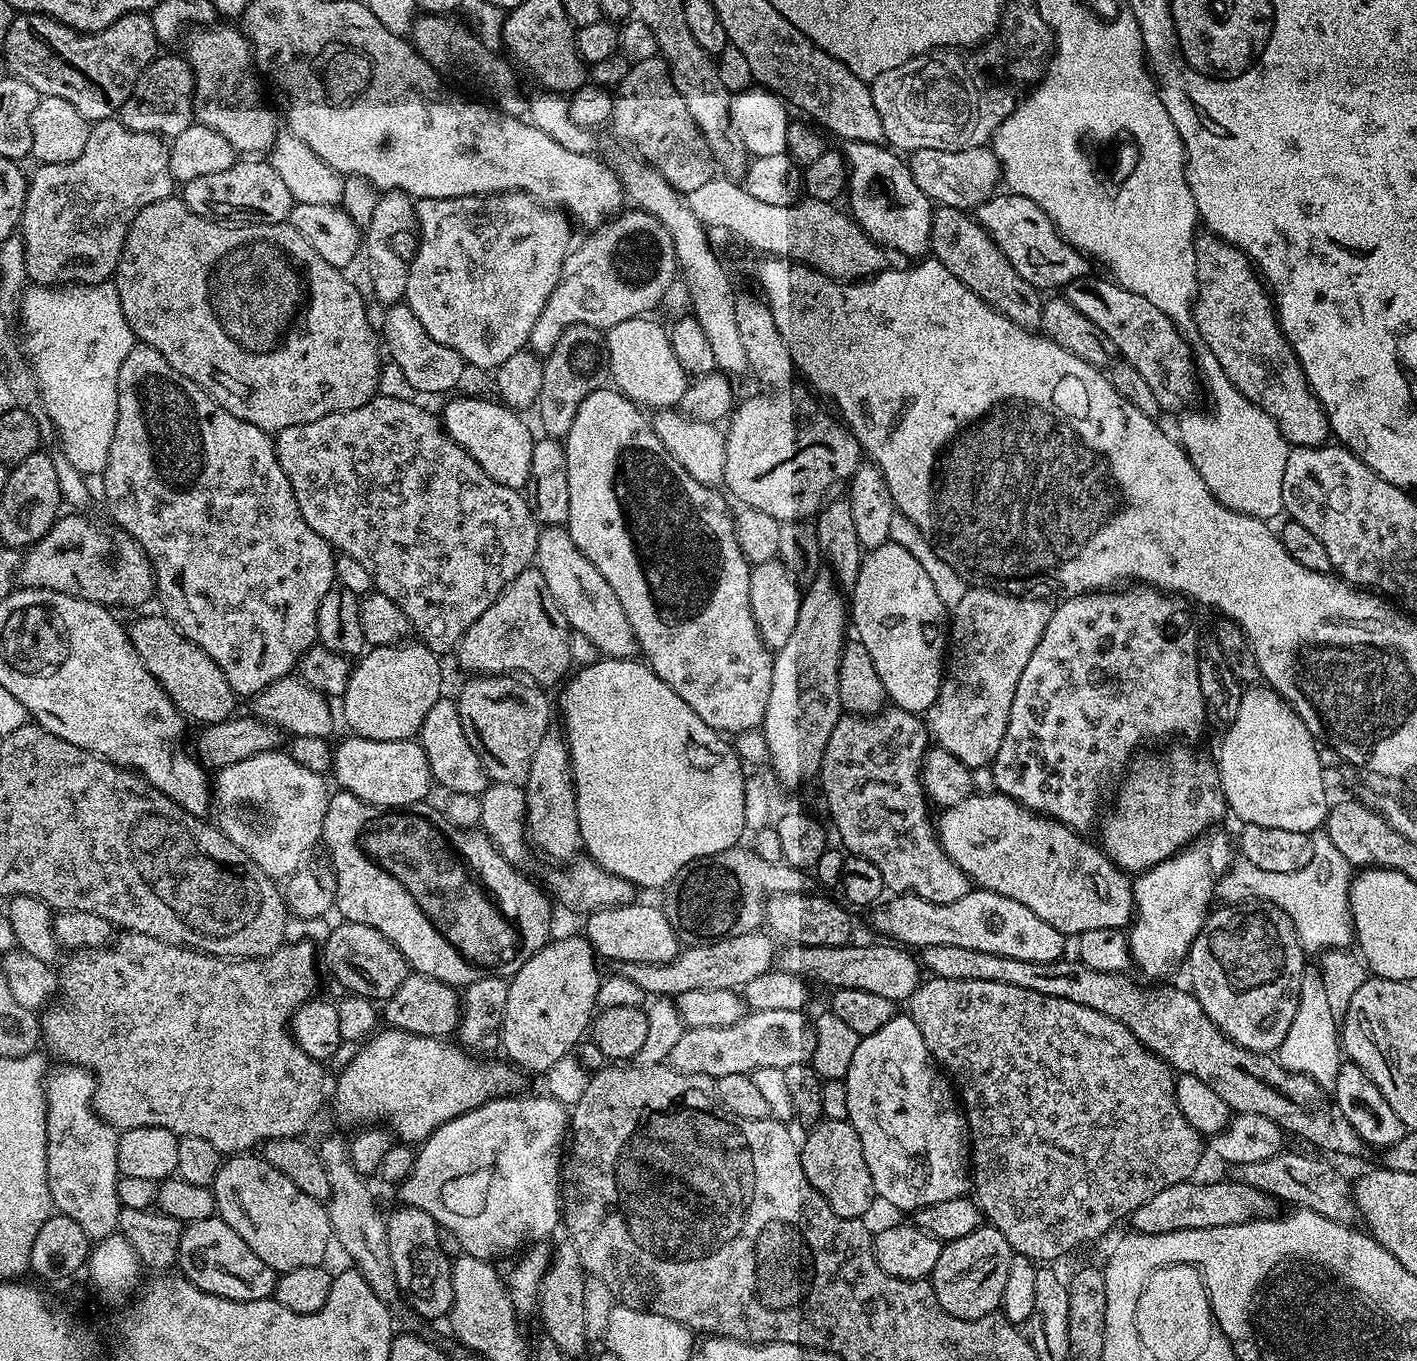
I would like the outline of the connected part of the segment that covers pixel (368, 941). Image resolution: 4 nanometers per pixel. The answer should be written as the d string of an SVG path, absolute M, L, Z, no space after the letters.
M340 922L340 925L329 934L322 944L322 960L328 963L328 968L332 971L332 976L351 995L364 996L373 1002L386 1002L402 986L402 982L410 974L408 960L398 949L390 943L387 938L378 930L374 930L365 924L350 924Z

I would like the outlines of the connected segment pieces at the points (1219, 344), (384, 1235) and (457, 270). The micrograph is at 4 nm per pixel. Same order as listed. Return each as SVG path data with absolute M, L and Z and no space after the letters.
M1200 234L1196 238L1196 293L1194 324L1200 327L1200 336L1205 340L1207 351L1218 358L1218 366L1230 378L1230 382L1250 402L1254 402L1270 418L1276 420L1289 445L1297 448L1314 448L1329 439L1330 429L1324 407L1312 393L1306 374L1280 329L1276 319L1276 305L1263 279L1258 275L1253 263L1245 252L1227 244L1219 236Z
M328 1136L319 1142L318 1149L332 1187L326 1207L335 1243L344 1247L345 1254L352 1259L351 1267L362 1274L366 1286L370 1286L370 1290L374 1290L374 1294L378 1294L384 1304L395 1305L395 1300L401 1299L402 1293L396 1286L394 1262L390 1262L388 1222L383 1215L380 1217L380 1212L376 1209L376 1200L368 1189L369 1181L354 1170L345 1141L340 1141L336 1136Z
M497 192L491 196L459 196L458 198L426 198L416 200L414 207L416 228L418 233L420 232L420 245L416 248L416 257L408 264L406 290L404 291L404 300L408 308L414 310L414 316L418 318L418 322L426 326L426 334L430 334L434 342L442 346L450 346L450 350L454 350L464 359L465 365L472 367L473 364L476 368L489 368L489 370L499 368L502 362L506 362L506 358L510 358L510 354L525 351L530 338L530 330L534 330L534 322L542 314L558 282L564 258L570 251L568 239L572 236L573 225L569 217L555 206L541 206L526 192Z

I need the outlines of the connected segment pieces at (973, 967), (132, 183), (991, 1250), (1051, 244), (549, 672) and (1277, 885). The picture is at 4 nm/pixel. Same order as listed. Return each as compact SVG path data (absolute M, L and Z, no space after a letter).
M930 946L923 949L919 953L918 960L925 969L928 968L933 977L941 980L985 980L986 982L1006 982L1010 986L1022 986L1026 990L1038 990L1038 994L1046 994L1054 998L1066 998L1070 1002L1078 1002L1082 1006L1090 1006L1090 1010L1098 1010L1098 1014L1106 1014L1110 1018L1114 1018L1118 1022L1122 1022L1122 1026L1126 1026L1130 1030L1130 1034L1134 1034L1134 1038L1138 1038L1138 1042L1142 1042L1148 1051L1153 1052L1156 1056L1161 1056L1177 1073L1193 1076L1202 1082L1206 1082L1206 1086L1210 1086L1210 1090L1214 1090L1214 1094L1218 1094L1218 1098L1222 1098L1222 1102L1228 1104L1229 1109L1233 1113L1239 1114L1262 1114L1262 1118L1270 1118L1280 1127L1285 1133L1293 1132L1296 1136L1301 1136L1308 1144L1313 1144L1321 1153L1333 1152L1336 1156L1356 1156L1360 1151L1365 1151L1366 1145L1364 1141L1358 1138L1358 1134L1354 1130L1354 1126L1350 1126L1350 1122L1346 1122L1346 1114L1342 1114L1342 1110L1336 1103L1333 1097L1329 1095L1325 1089L1320 1087L1318 1082L1314 1082L1309 1076L1304 1076L1300 1072L1291 1072L1277 1062L1275 1055L1266 1052L1251 1052L1242 1046L1235 1044L1229 1036L1222 1034L1222 1030L1218 1030L1218 1026L1214 1026L1214 1022L1210 1022L1210 1018L1202 1010L1202 1006L1198 1002L1198 998L1193 996L1191 991L1180 988L1164 988L1161 992L1147 992L1144 988L1139 988L1134 981L1131 980L1131 975L1122 972L1103 972L1102 970L1090 970L1090 966L1086 966L1079 958L1061 958L1054 962L1034 962L1033 960L1019 960L1018 958L1006 958L1002 954L986 954L986 950L966 950L966 946Z
M116 118L97 120L89 127L86 147L74 162L42 164L33 169L18 229L24 239L27 279L32 284L75 286L111 281L132 215L174 192L165 137L130 130Z
M982 1226L966 1238L949 1240L938 1254L938 1266L934 1266L930 1283L942 1310L954 1314L954 1318L977 1320L997 1311L1002 1302L1002 1290L1006 1290L1006 1274L1013 1258L1010 1242L997 1228Z
M993 194L983 204L977 204L974 219L985 228L990 238L994 238L1002 254L1006 254L1010 266L1014 266L1014 270L1018 270L1018 274L1022 274L1026 282L1030 282L1037 290L1060 290L1070 282L1089 275L1089 257L1064 239L1054 221L1044 213L1042 206L1025 196L1000 195Z
M529 566L522 570L522 574L518 574L518 578L514 578L514 582L505 586L490 610L486 610L486 614L482 614L482 618L478 618L470 630L466 630L458 645L458 657L460 656L460 664L468 674L483 674L485 677L523 674L529 681L548 690L551 689L551 684L559 685L569 675L568 668L573 667L570 654L572 633L566 622L566 614L562 614L558 602L554 602L550 594L550 586L546 586L546 578L542 578L539 568Z
M1324 834L1315 841L1313 857L1302 870L1294 870L1293 873L1267 873L1262 876L1262 884L1250 886L1248 890L1240 892L1238 904L1257 900L1278 906L1290 918L1305 953L1344 950L1354 940L1352 907L1348 897L1353 875L1353 865L1342 858L1338 846L1334 846L1334 842L1330 842L1328 835Z

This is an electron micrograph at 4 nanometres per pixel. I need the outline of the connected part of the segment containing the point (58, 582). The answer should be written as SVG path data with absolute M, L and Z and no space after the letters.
M70 512L66 515L61 515L45 536L23 553L17 572L17 583L21 587L54 590L55 593L78 596L80 600L94 601L104 607L117 606L116 603L120 606L142 606L155 597L152 564L132 536L110 524L102 528L91 523L84 514Z

